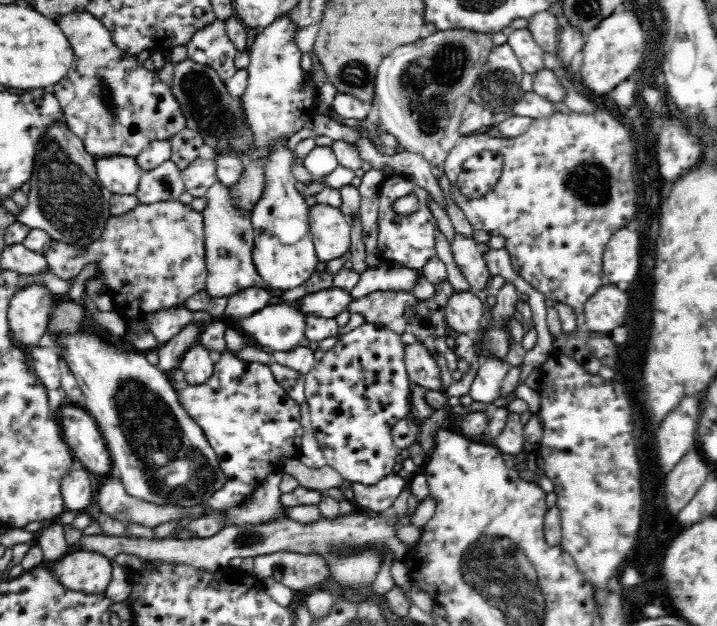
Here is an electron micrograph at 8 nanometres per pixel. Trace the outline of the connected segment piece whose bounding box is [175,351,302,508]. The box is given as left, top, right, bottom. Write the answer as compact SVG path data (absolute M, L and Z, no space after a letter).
M224 351L206 382L176 385L175 391L184 411L205 432L228 477L224 488L207 500L212 508L236 506L246 499L269 472L281 470L278 456L298 457L302 440L300 405L276 381L269 365L248 362Z

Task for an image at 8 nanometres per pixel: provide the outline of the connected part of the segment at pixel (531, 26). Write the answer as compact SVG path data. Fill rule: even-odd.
M549 10L532 14L526 19L528 21L526 29L530 31L538 46L545 52L556 53L560 20Z

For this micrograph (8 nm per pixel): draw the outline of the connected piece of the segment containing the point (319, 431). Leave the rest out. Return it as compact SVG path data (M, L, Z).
M366 323L350 332L346 332L339 336L336 344L328 350L324 357L320 361L316 361L316 364L305 374L305 400L309 404L309 412L311 413L311 425L318 439L320 448L322 449L324 458L328 465L336 469L342 480L348 480L351 483L357 483L358 485L370 486L378 484L384 477L395 474L394 466L396 466L396 456L399 454L399 450L392 444L390 439L390 428L394 422L398 422L400 418L404 418L411 412L411 398L413 397L414 383L410 380L406 363L405 363L405 348L402 341L400 341L400 335L394 332L391 328L384 326L383 324Z

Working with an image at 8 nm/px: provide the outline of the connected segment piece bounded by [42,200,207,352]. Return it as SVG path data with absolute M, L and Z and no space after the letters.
M176 200L141 204L122 214L110 214L104 220L98 238L90 242L64 242L50 238L42 252L50 272L62 280L76 278L86 266L94 266L94 277L102 281L105 293L112 301L112 311L116 311L126 322L124 334L112 338L112 346L136 352L136 340L144 333L151 333L149 320L156 314L173 308L184 307L184 301L205 288L207 266L205 261L205 219L203 214L192 209L191 204Z

